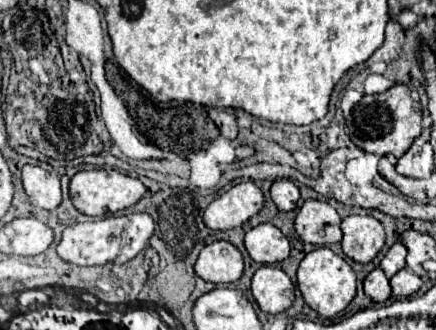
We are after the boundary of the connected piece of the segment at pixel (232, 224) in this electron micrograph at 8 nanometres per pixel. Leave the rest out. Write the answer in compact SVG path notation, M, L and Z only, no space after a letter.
M247 180L231 186L225 194L215 198L207 206L203 220L213 230L229 230L241 226L251 216L259 214L263 206L265 206L263 190L253 180Z

